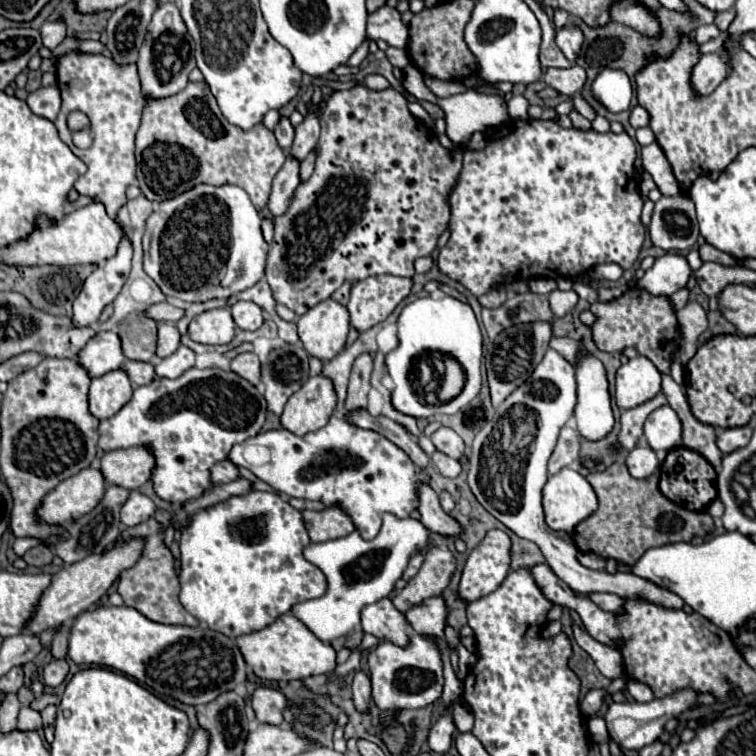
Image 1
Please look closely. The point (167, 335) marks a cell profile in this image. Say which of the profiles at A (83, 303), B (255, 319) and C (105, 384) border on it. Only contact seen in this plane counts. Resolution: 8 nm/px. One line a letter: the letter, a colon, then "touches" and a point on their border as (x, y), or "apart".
A: apart
B: apart
C: apart

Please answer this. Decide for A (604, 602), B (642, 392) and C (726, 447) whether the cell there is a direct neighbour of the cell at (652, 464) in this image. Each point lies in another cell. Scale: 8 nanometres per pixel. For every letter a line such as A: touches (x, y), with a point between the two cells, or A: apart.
A: apart
B: apart
C: apart

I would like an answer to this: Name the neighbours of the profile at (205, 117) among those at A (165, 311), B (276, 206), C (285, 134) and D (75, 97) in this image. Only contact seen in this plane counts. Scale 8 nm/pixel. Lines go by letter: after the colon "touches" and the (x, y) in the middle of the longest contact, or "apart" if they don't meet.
A: apart
B: touches (273, 180)
C: touches (278, 142)
D: touches (135, 140)

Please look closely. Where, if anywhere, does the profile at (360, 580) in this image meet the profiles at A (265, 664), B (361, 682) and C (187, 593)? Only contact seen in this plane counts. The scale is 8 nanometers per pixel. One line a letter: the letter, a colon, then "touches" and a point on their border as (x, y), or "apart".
A: touches (310, 629)
B: apart
C: touches (320, 570)

